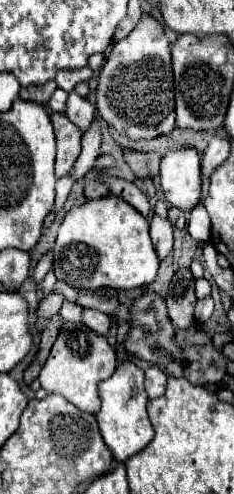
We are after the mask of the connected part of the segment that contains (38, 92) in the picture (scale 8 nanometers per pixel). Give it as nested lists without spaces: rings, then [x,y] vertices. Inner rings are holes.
[[[47,82],[47,86],[29,86],[29,88],[21,88],[19,98],[21,100],[29,100],[29,102],[37,102],[37,104],[47,104],[49,98],[53,96],[57,84],[55,82]]]

